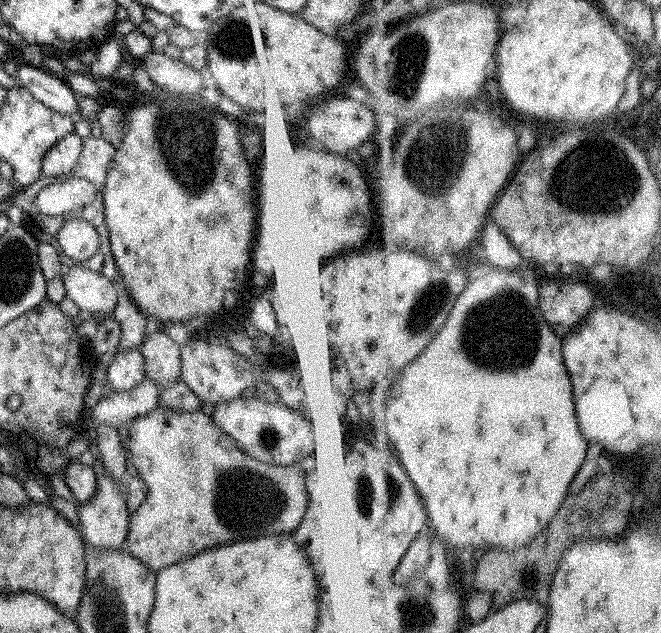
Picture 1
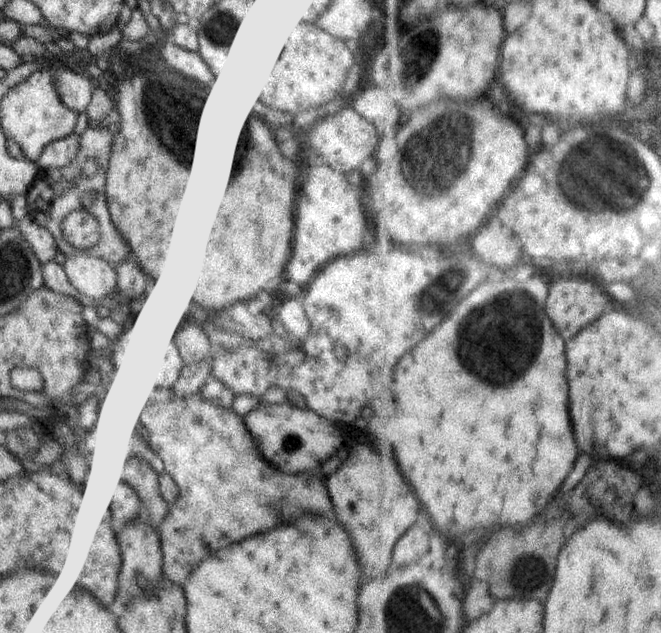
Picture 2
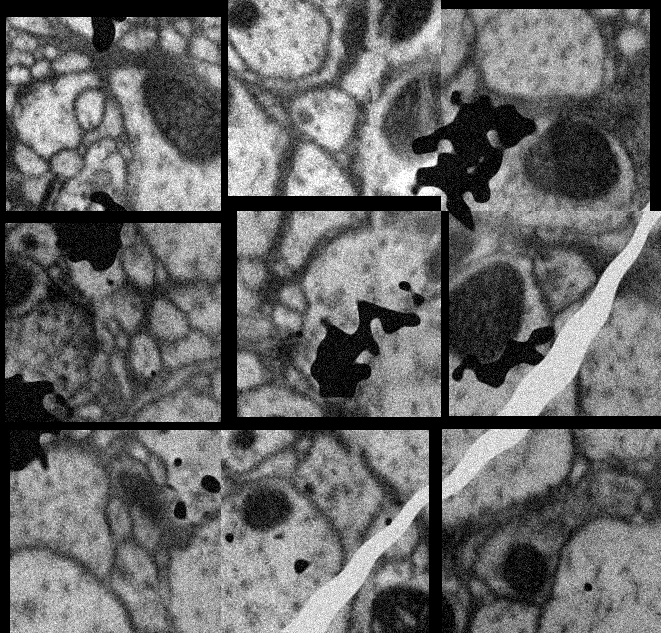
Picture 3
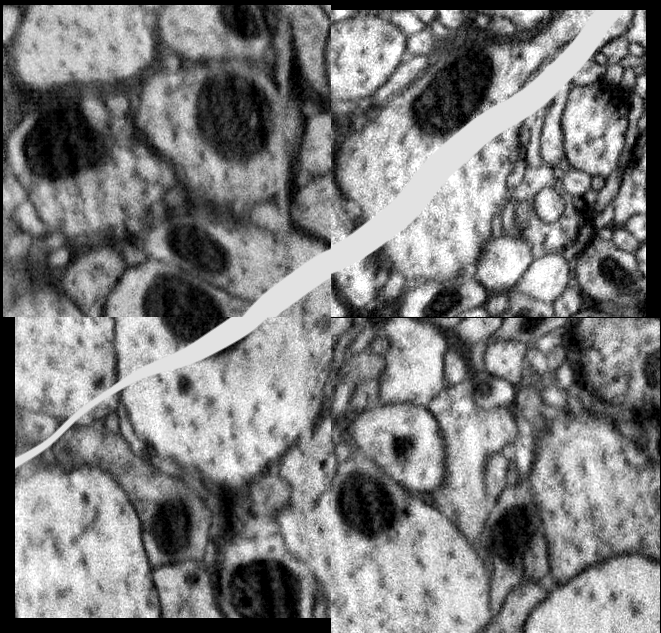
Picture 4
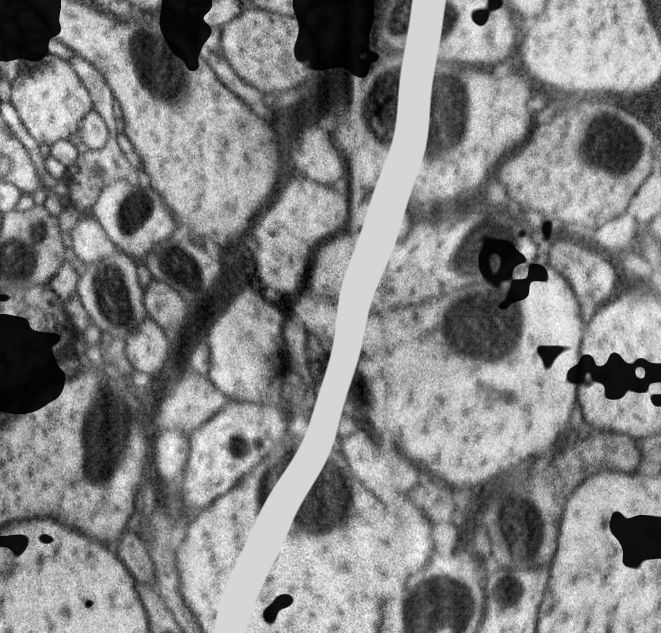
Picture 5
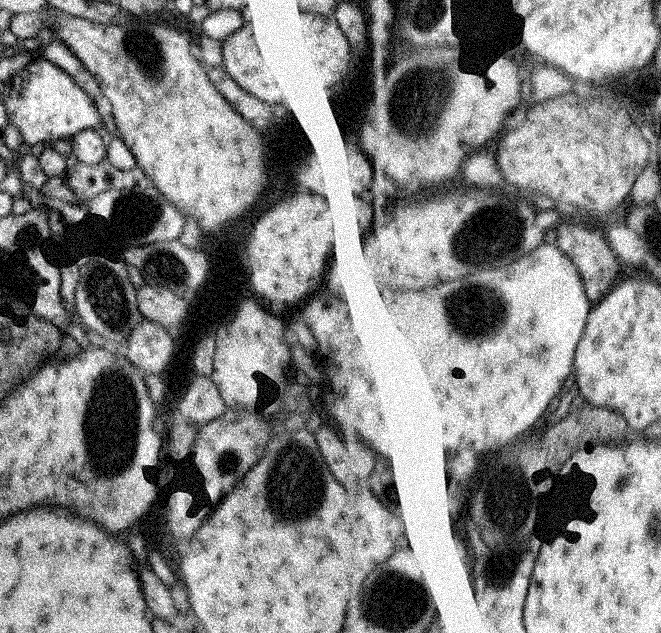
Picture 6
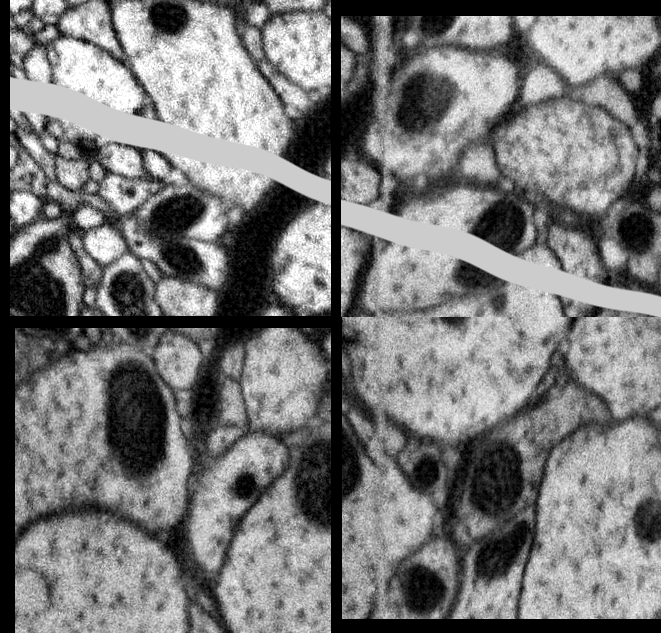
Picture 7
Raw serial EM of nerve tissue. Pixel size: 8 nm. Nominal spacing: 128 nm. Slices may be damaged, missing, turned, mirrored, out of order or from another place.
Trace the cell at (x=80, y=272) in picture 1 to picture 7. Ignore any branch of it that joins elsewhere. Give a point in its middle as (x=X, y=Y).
(x=104, y=244)

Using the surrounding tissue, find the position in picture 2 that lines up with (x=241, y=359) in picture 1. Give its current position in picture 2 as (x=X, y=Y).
(x=272, y=362)

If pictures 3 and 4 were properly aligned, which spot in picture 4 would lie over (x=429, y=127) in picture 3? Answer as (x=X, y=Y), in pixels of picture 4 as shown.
(x=226, y=140)

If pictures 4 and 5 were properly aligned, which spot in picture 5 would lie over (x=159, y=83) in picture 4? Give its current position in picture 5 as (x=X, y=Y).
(x=512, y=96)

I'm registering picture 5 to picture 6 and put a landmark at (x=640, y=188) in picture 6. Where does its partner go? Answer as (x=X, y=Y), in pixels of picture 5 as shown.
(x=633, y=197)

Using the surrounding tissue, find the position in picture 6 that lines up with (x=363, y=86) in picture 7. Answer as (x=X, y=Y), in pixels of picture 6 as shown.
(x=360, y=74)

